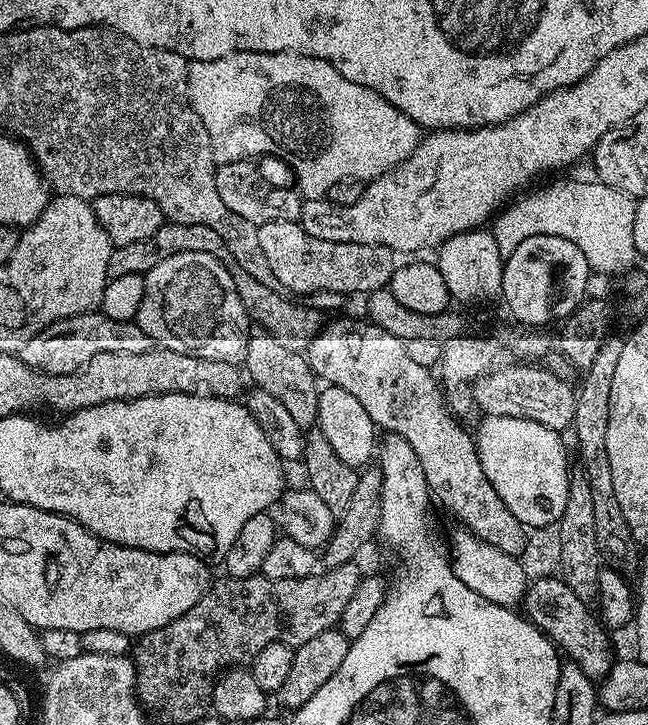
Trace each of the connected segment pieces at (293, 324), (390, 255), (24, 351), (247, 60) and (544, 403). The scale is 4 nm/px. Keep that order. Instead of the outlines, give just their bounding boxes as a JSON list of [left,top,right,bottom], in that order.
[[106,222,326,352],[254,220,398,297],[18,310,154,376],[188,52,422,200],[470,362,576,433]]

